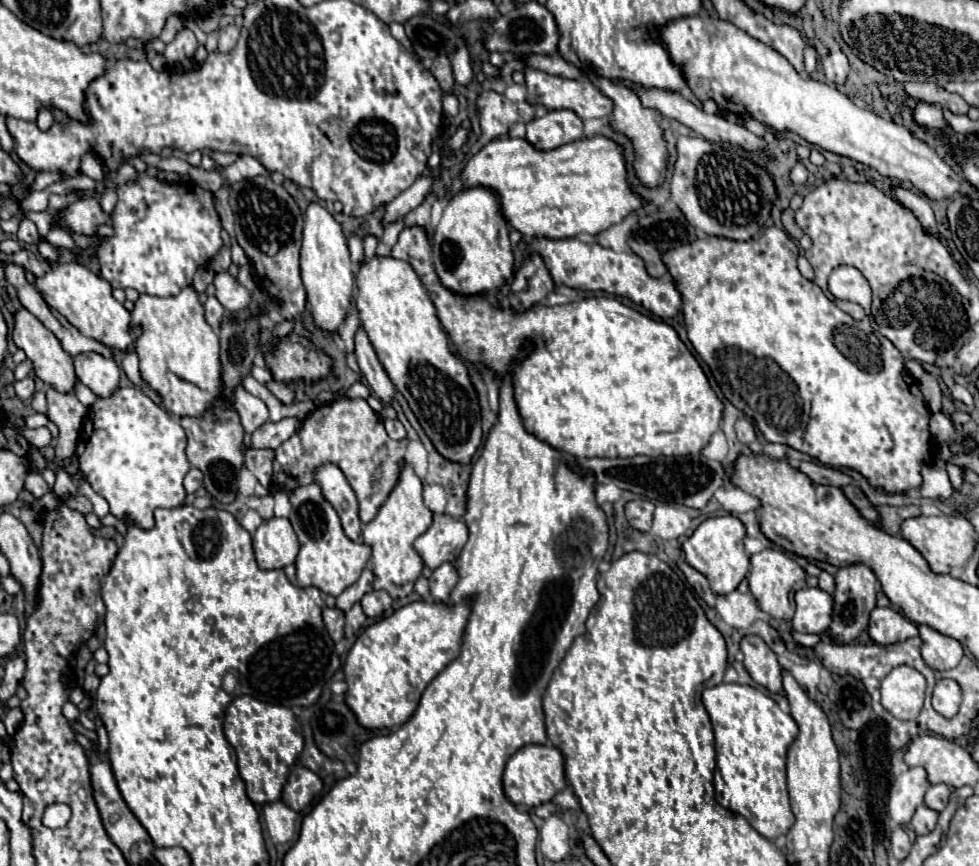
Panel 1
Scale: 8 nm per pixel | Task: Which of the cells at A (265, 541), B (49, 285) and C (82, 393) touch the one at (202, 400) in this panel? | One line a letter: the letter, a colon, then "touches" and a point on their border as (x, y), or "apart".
A: apart
B: touches (129, 322)
C: apart

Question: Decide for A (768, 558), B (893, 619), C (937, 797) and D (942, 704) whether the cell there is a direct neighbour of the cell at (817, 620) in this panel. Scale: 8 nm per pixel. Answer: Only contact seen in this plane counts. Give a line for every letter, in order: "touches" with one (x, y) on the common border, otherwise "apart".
A: touches (795, 602)
B: apart
C: apart
D: apart

